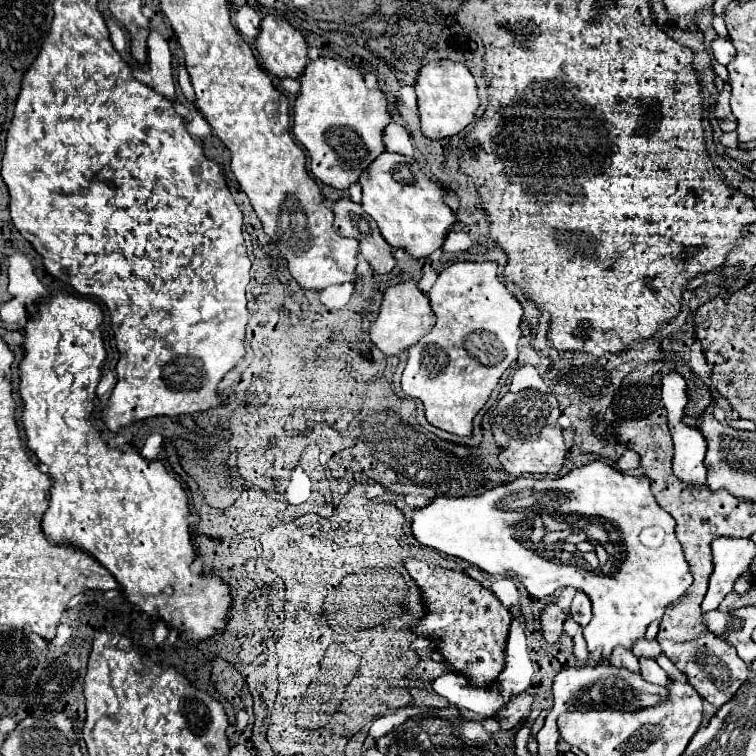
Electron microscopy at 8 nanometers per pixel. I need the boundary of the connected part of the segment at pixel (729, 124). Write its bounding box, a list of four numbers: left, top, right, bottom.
[714,82,736,132]

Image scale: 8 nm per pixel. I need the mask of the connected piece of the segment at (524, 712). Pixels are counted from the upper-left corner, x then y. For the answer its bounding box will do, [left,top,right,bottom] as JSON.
[494,692,534,730]

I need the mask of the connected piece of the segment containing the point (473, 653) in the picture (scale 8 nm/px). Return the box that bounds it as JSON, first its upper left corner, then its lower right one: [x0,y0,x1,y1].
[404,558,510,688]

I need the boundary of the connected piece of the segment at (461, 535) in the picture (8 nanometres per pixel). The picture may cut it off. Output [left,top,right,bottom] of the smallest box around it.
[410,460,692,660]

